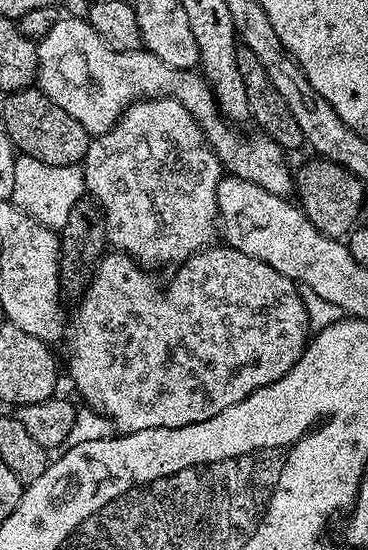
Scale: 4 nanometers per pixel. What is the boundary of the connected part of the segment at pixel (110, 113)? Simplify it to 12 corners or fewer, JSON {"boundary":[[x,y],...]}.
{"boundary":[[85,18],[37,42],[35,82],[90,136],[174,98],[232,177],[282,196],[286,151],[222,118],[200,73],[115,52]]}

